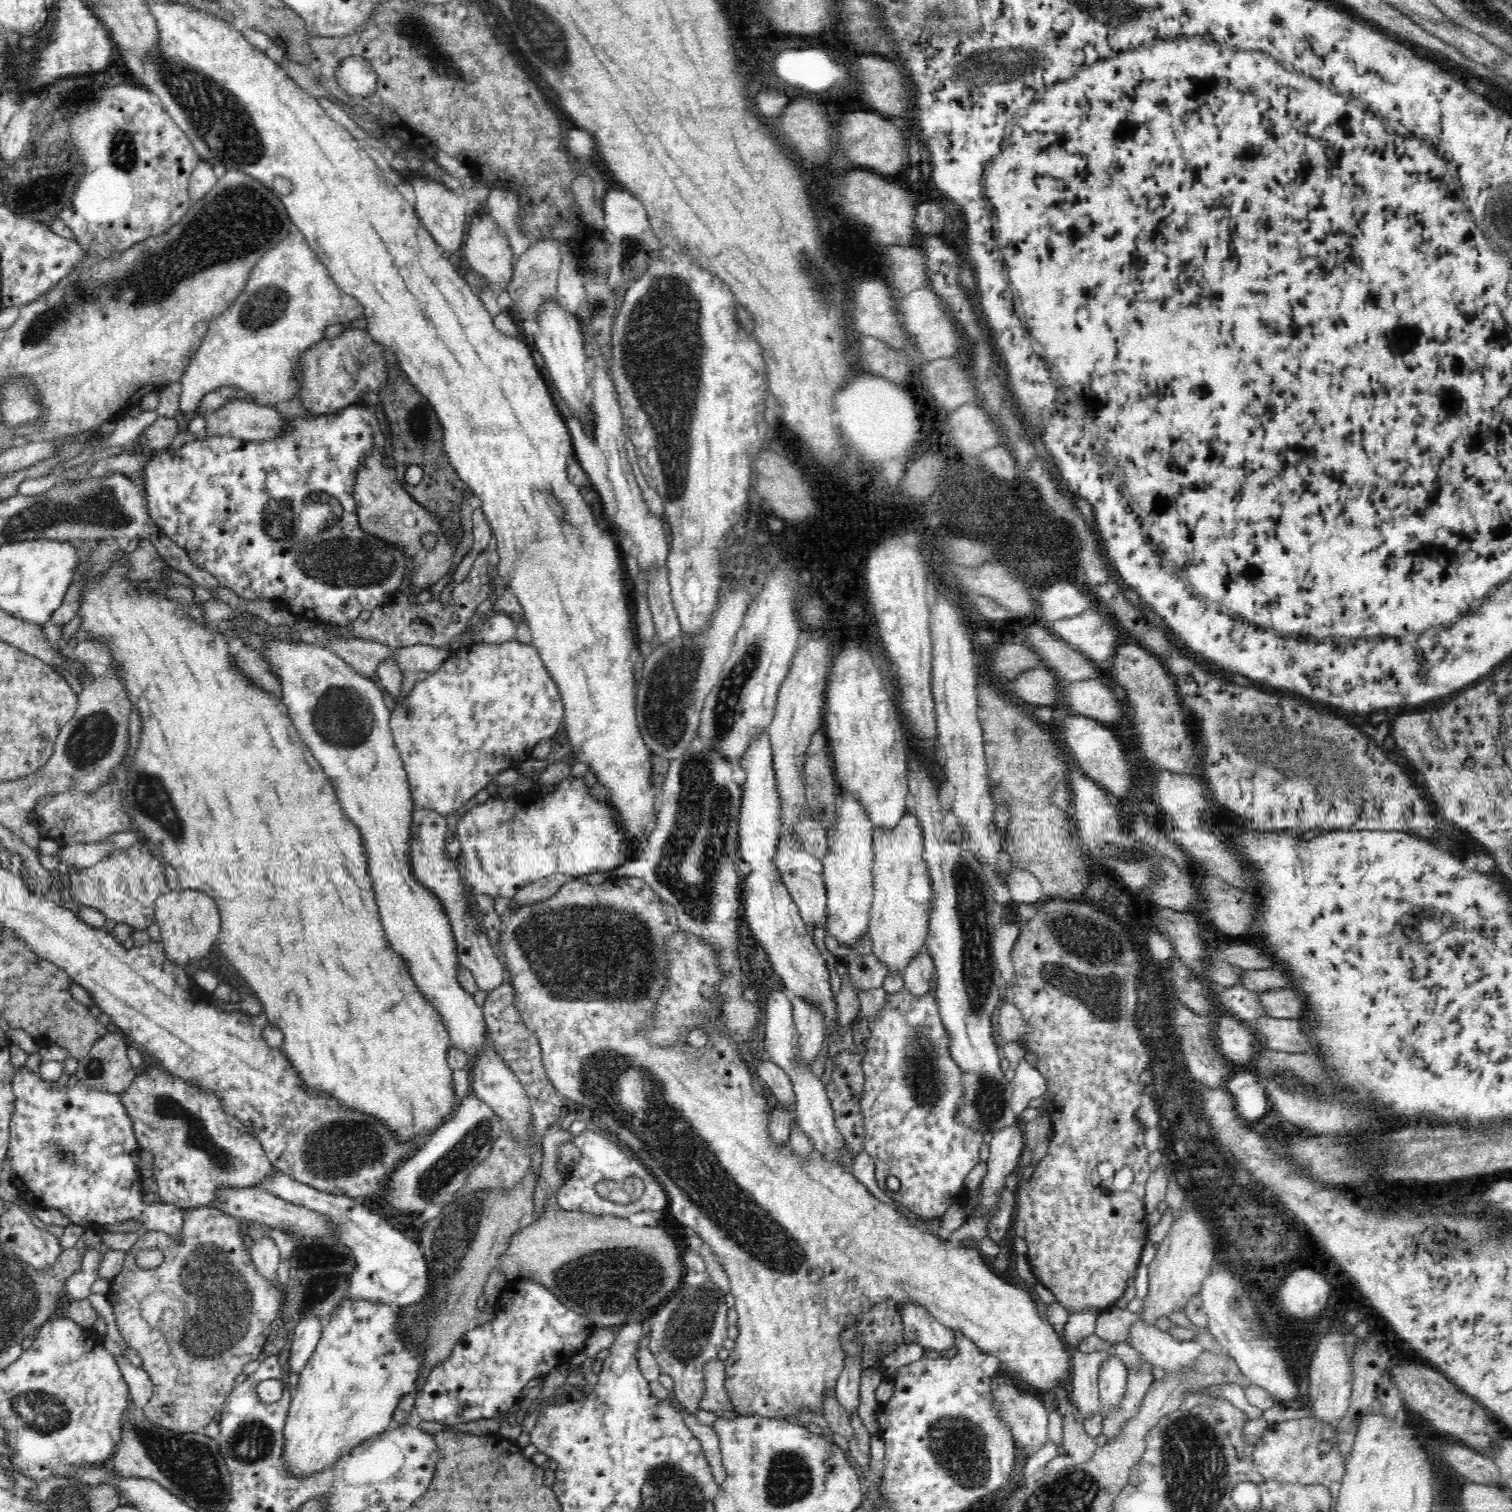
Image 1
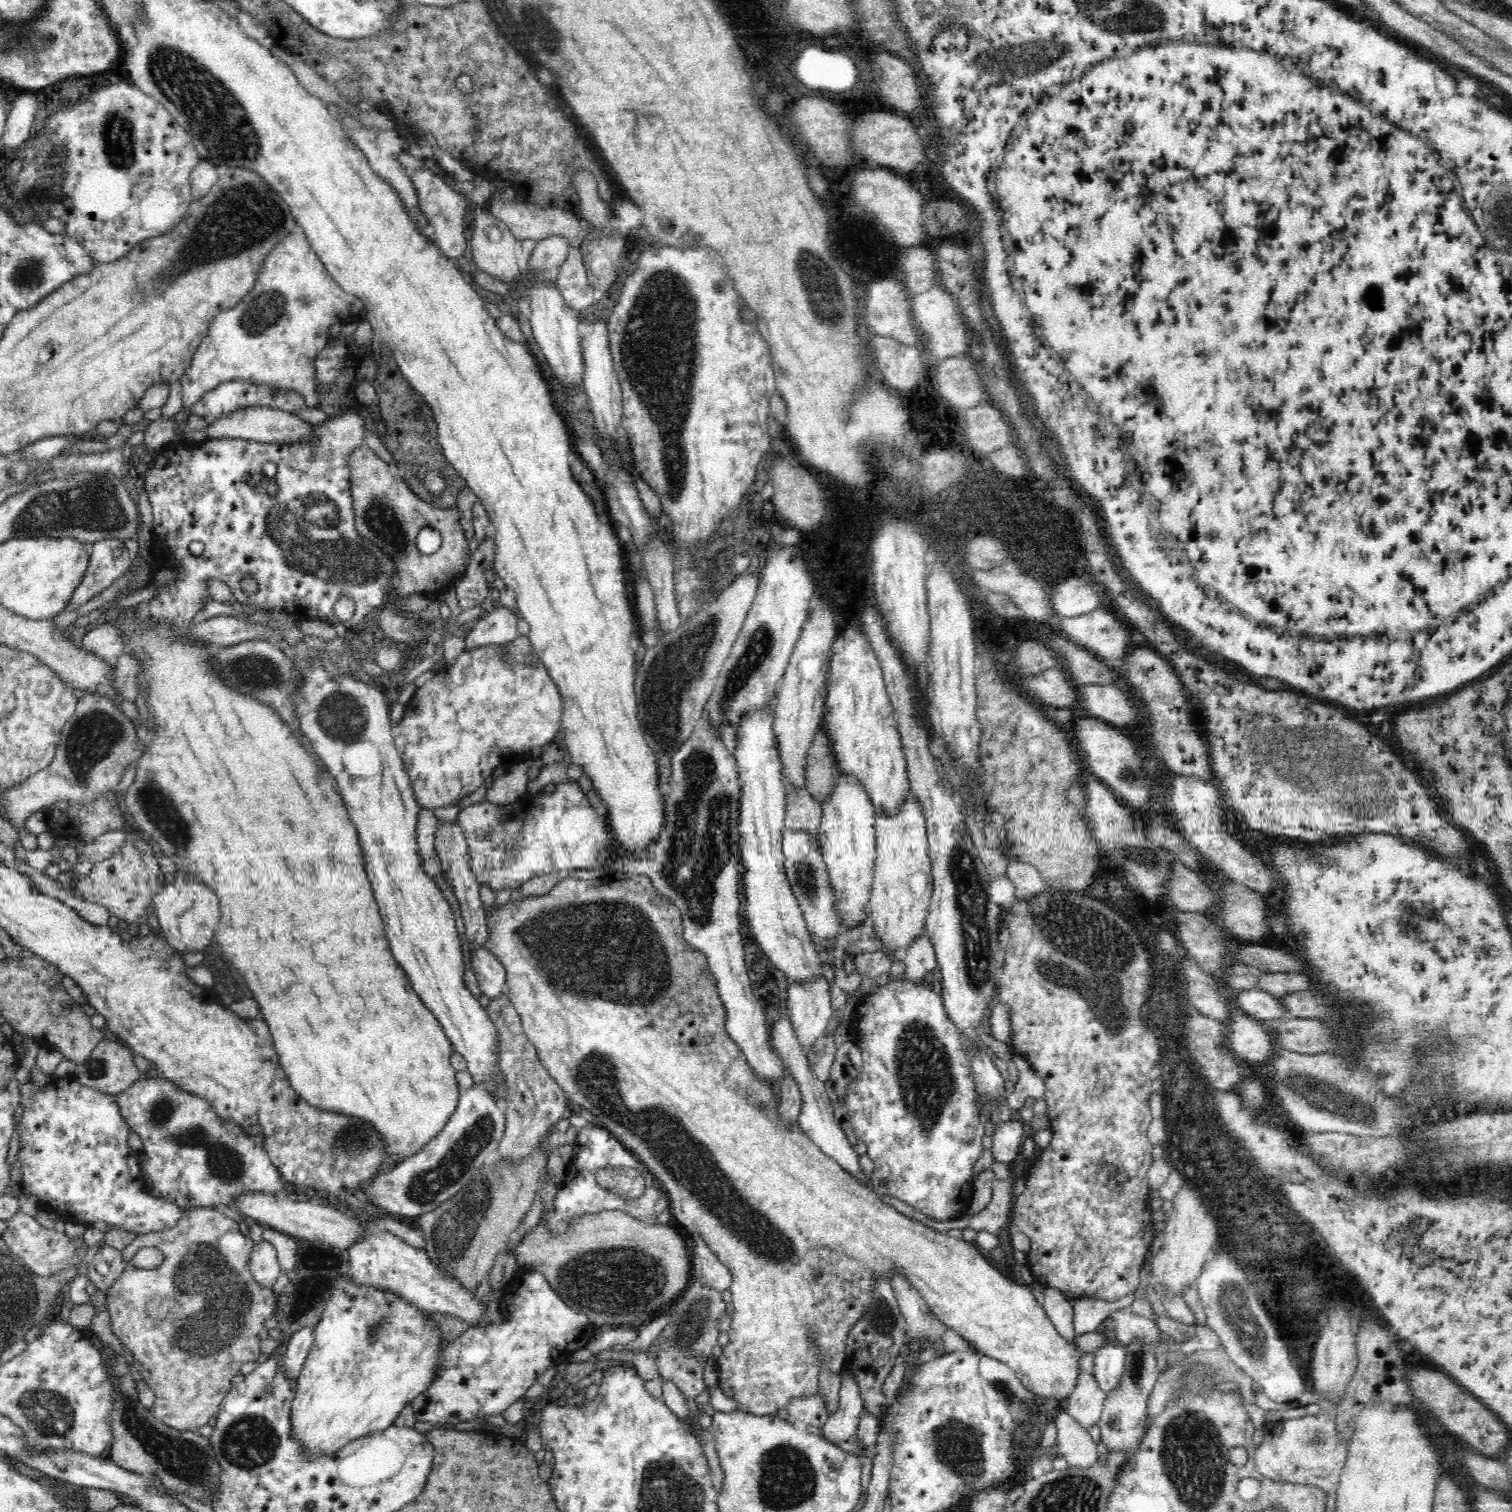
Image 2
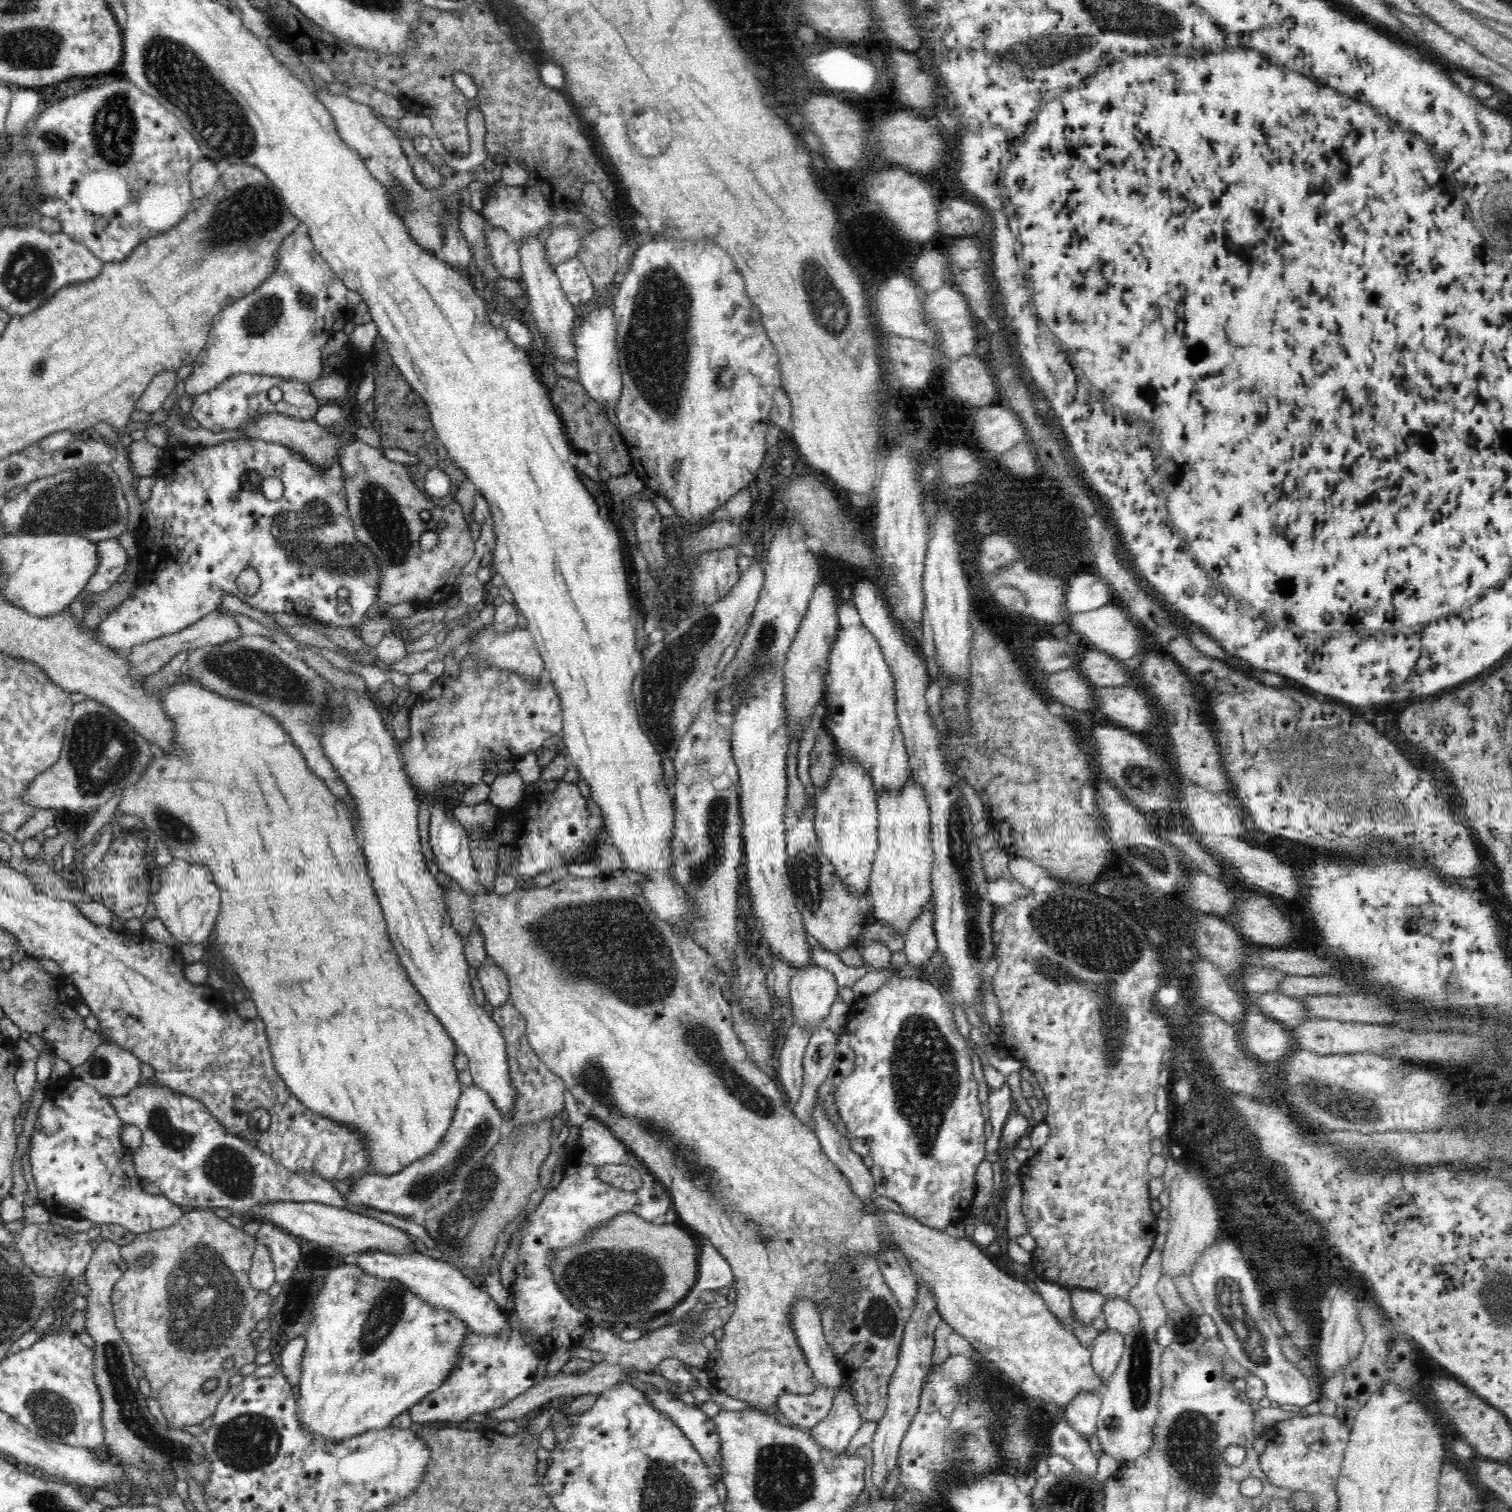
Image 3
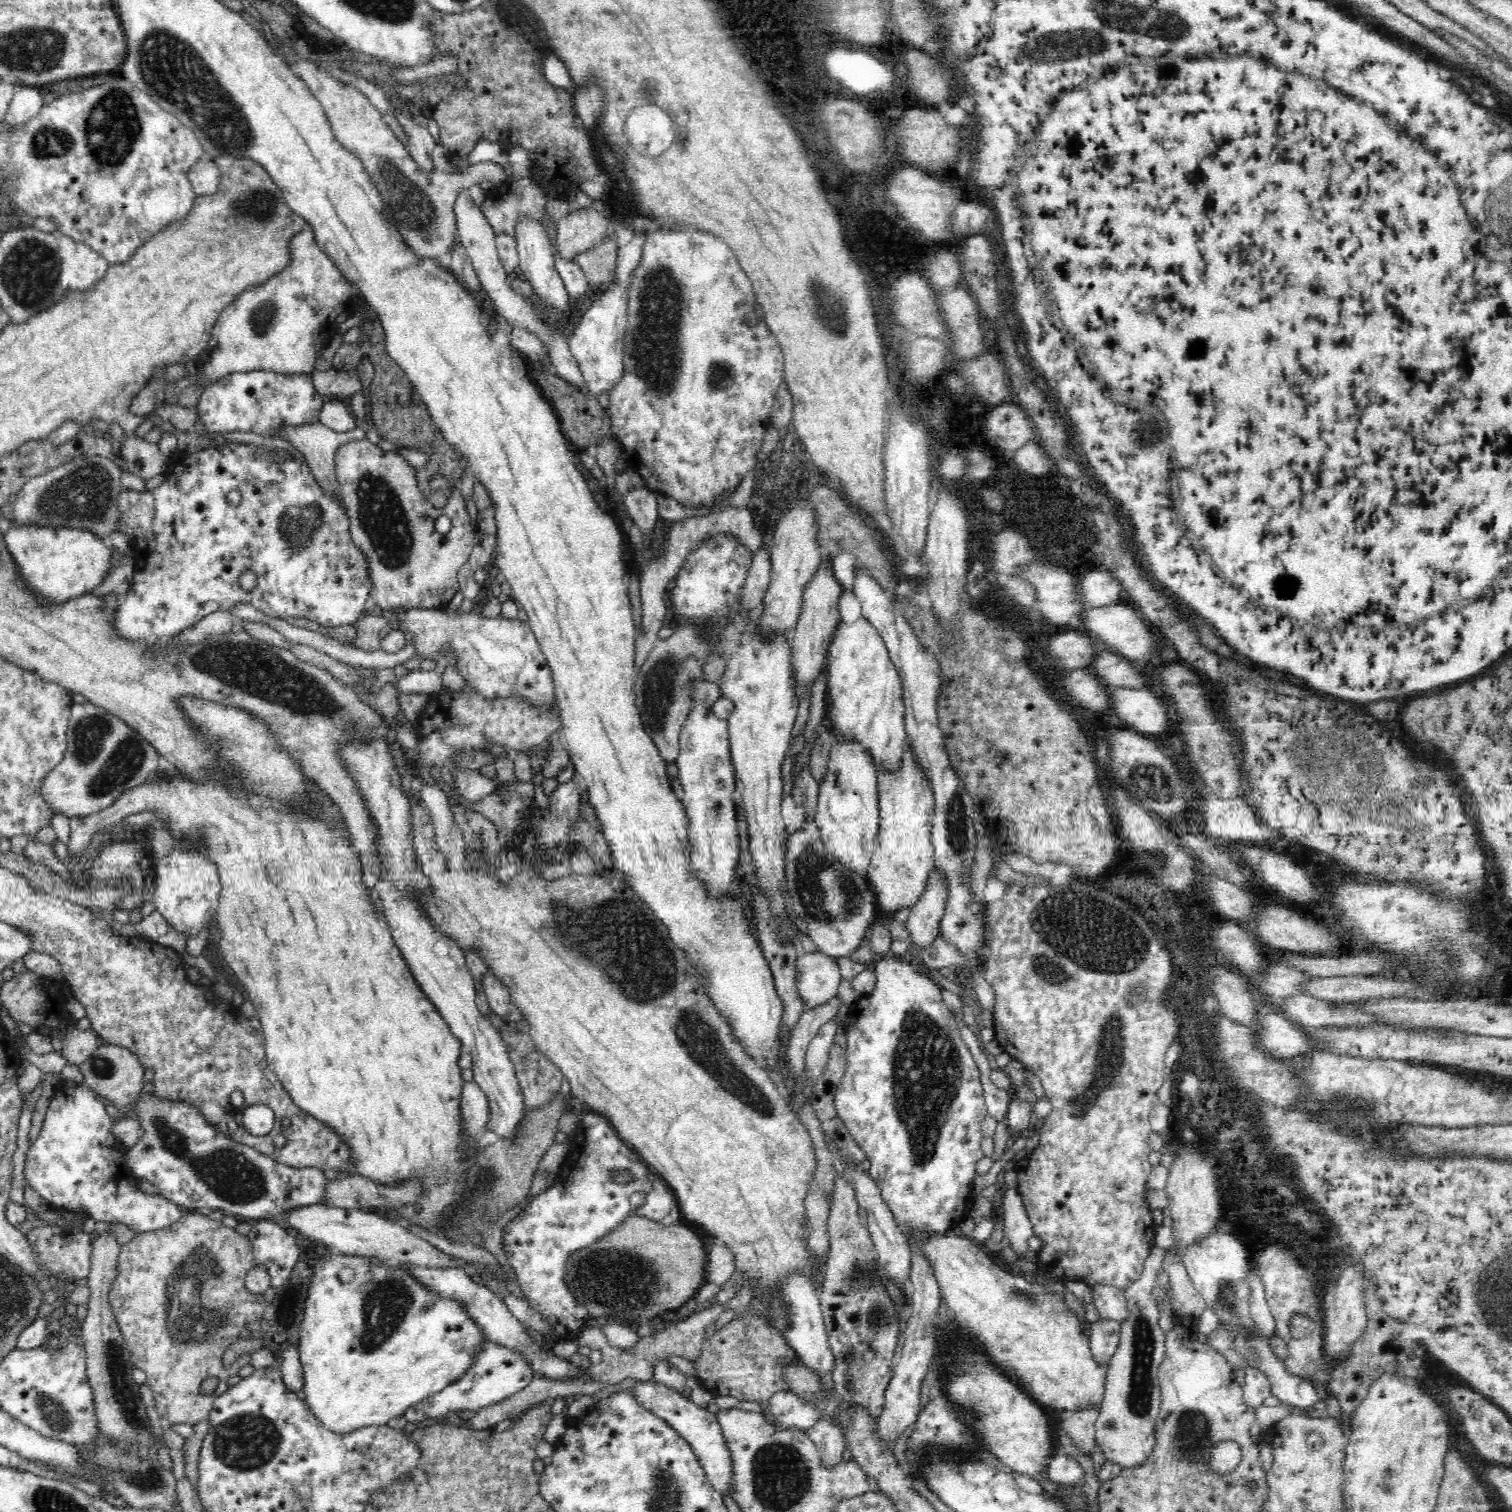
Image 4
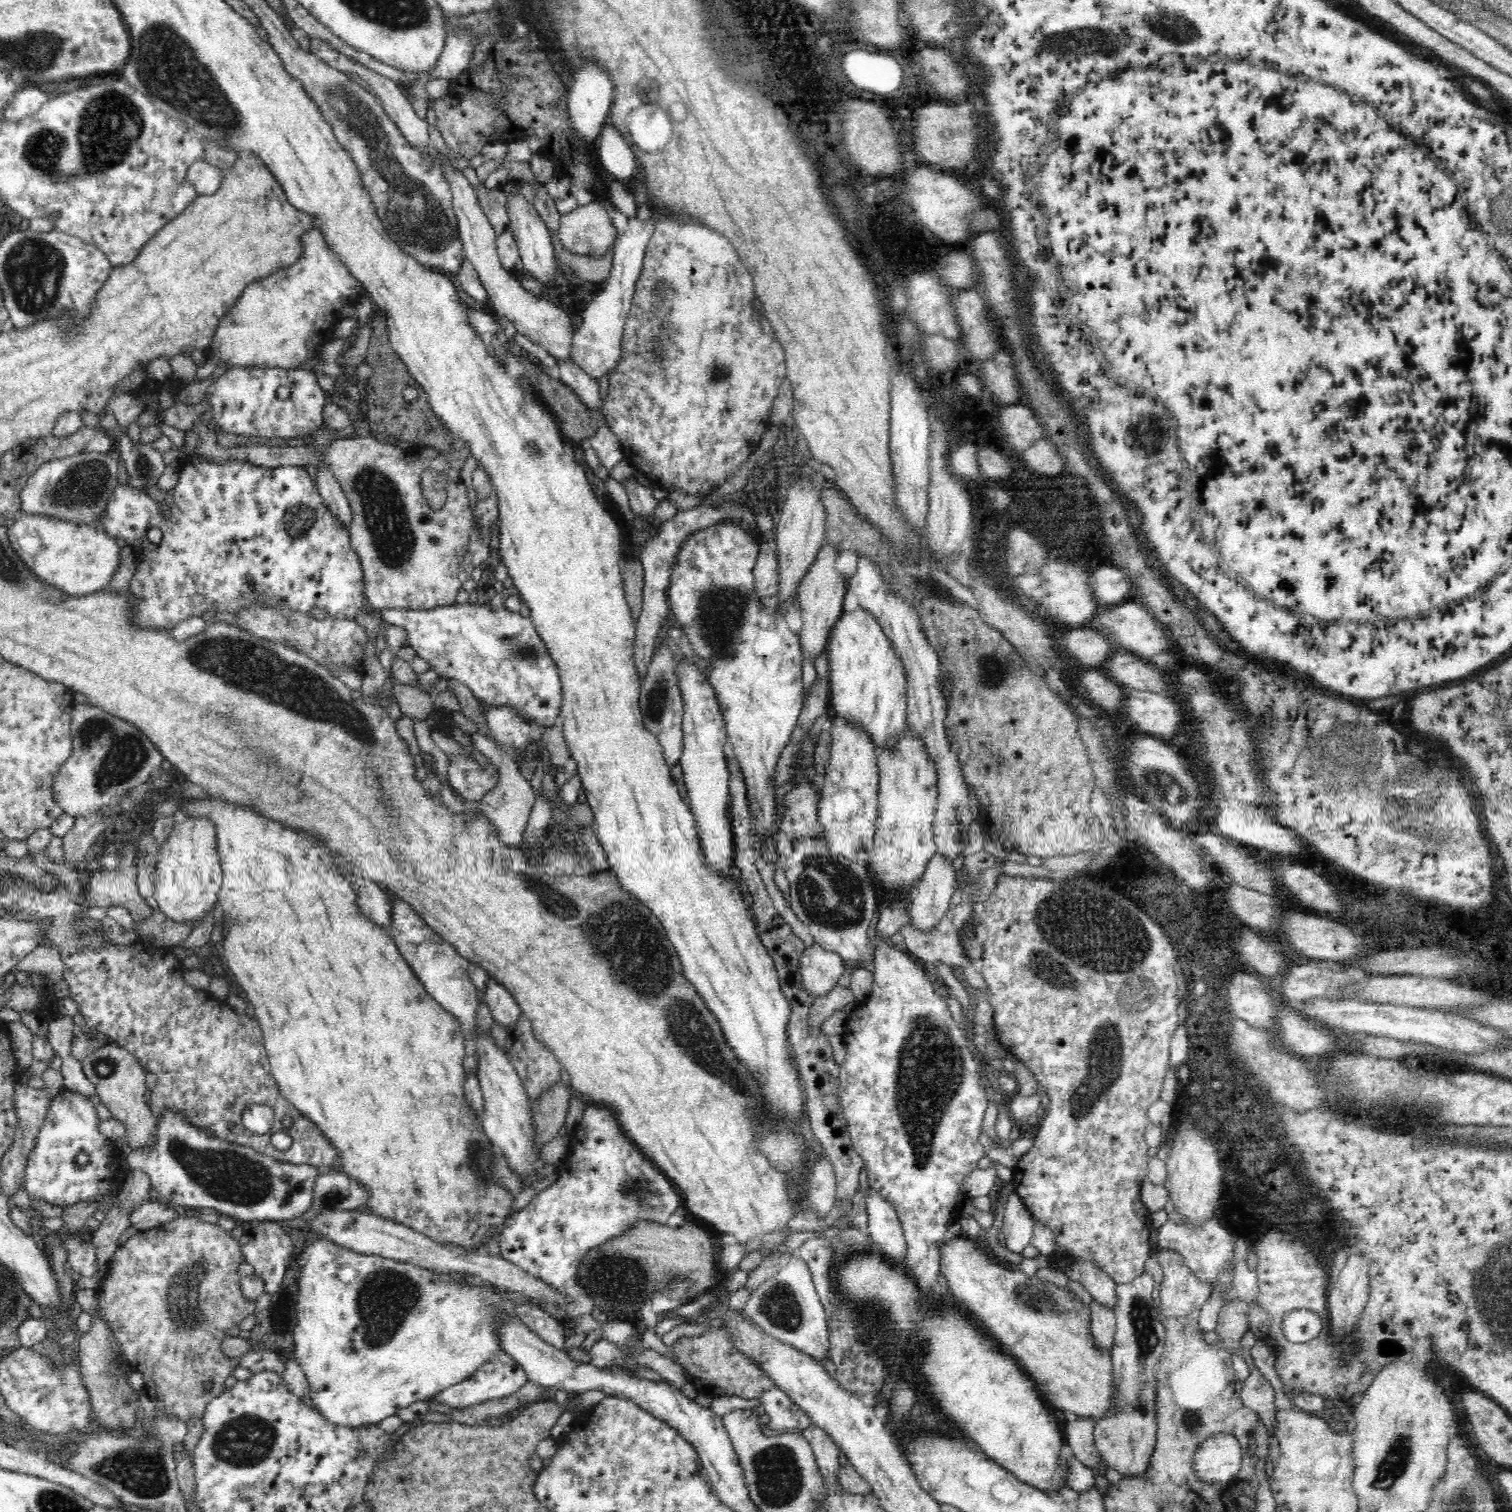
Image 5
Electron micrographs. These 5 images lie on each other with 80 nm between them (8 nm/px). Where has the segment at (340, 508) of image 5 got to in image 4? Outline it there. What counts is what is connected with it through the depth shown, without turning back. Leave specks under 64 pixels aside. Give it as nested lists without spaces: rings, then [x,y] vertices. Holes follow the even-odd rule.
[[[318,420],[300,426],[280,425],[275,427],[268,437],[280,437],[280,439],[287,440],[296,450],[300,450],[306,464],[312,469],[319,487],[323,488],[325,493],[332,494],[332,497],[343,500],[343,496],[340,492],[340,490],[342,490],[342,485],[338,482],[336,473],[336,450],[342,443],[364,439],[365,436],[366,430],[365,428],[361,428],[361,425],[354,430],[341,433],[324,426],[324,424]]]

